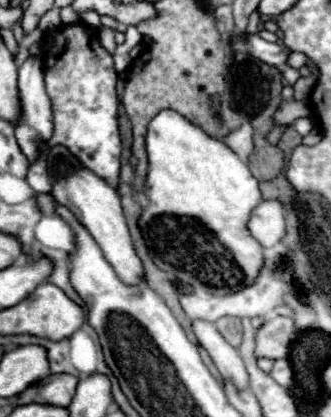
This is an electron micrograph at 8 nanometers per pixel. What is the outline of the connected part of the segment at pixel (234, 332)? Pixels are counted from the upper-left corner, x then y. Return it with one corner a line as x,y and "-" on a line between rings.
225,316
225,318
217,320
215,326
217,326
217,330
223,334
223,338
225,338
231,346
237,348
237,346
241,344
241,340
243,340
243,326
241,326
241,320
239,320
239,318
229,318
229,316

